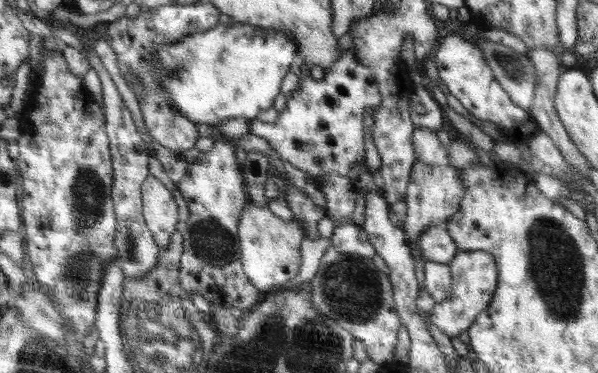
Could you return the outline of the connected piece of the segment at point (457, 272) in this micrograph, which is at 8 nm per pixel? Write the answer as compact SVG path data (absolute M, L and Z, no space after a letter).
M482 250L458 253L448 264L451 270L451 296L435 303L432 312L428 314L428 321L452 338L468 330L476 316L490 304L501 277L494 258Z

